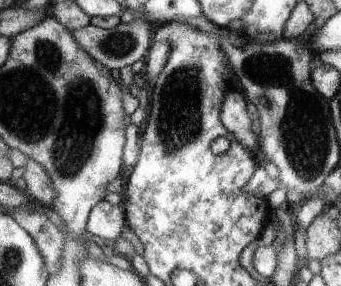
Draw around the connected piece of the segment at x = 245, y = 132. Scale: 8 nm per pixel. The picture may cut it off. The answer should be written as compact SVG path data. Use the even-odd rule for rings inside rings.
M230 88L225 94L223 107L220 111L220 117L223 124L228 128L229 133L237 141L240 141L249 150L259 151L259 138L253 132L253 119L247 112L248 101L241 91L235 91Z

